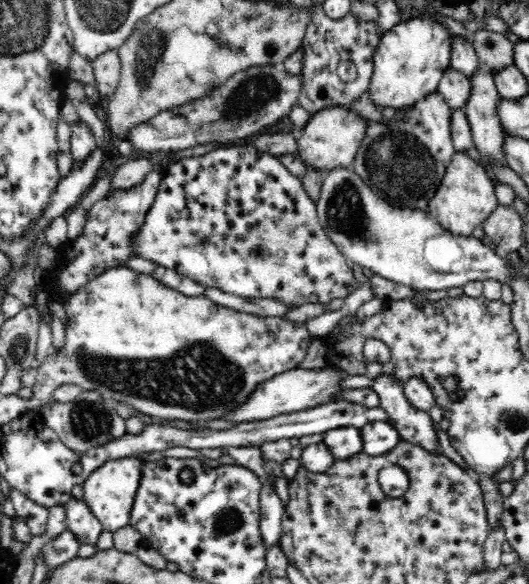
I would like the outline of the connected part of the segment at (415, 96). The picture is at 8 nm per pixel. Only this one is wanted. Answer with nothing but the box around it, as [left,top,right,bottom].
[367,20,454,112]

